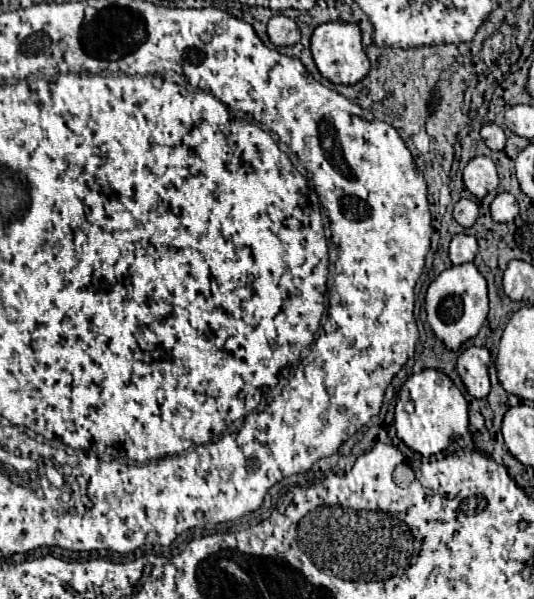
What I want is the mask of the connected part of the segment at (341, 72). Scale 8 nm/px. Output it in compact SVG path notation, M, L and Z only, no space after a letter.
M324 23L324 25L318 25L312 33L310 49L312 49L312 57L316 61L318 71L330 83L354 85L360 79L364 79L366 73L370 71L370 63L366 59L362 43L360 43L360 29L354 23Z

